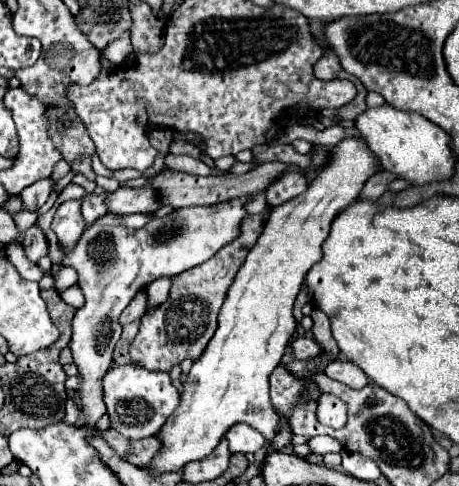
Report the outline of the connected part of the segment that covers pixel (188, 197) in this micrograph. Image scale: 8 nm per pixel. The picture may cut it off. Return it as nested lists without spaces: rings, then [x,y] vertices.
[[[269,162],[269,164],[261,164],[257,168],[253,168],[247,174],[223,174],[223,176],[191,176],[191,174],[183,174],[183,172],[171,172],[165,170],[161,174],[157,174],[155,178],[151,178],[151,184],[159,194],[161,194],[161,202],[169,204],[173,208],[183,208],[183,206],[211,206],[223,200],[233,200],[233,198],[241,198],[241,196],[253,196],[257,192],[265,192],[265,186],[269,186],[269,182],[273,182],[273,178],[277,178],[277,174],[281,174],[281,170],[289,170],[289,164],[283,162]]]

